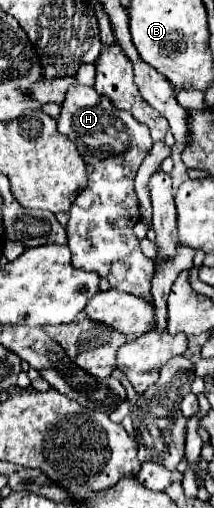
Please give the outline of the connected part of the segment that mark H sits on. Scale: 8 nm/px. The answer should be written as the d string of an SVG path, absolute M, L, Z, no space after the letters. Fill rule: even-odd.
M74 84L66 92L58 130L76 144L88 166L88 186L74 200L66 226L72 266L100 274L112 288L150 298L154 262L142 254L134 234L134 226L140 222L134 176L152 148L148 126L136 122L132 114L118 110L110 98L98 94L94 88Z

